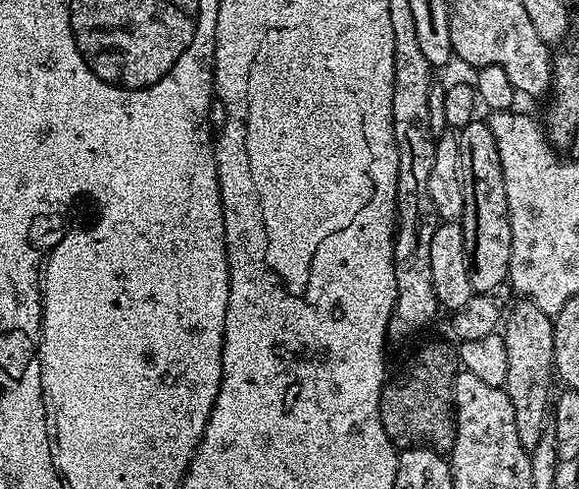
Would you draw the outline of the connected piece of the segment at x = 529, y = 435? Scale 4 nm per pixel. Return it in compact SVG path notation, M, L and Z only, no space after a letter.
M524 300L510 305L503 322L507 344L507 380L504 390L515 408L515 432L526 448L539 444L551 418L551 399L554 397L553 382L553 318L543 308Z

